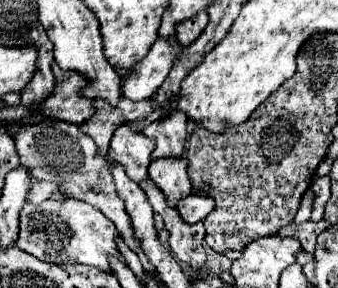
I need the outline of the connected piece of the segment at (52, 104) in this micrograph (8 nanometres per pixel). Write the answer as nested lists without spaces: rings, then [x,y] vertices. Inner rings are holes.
[[[57,63],[51,65],[53,75],[57,79],[57,87],[53,95],[41,105],[45,117],[63,119],[71,123],[83,123],[93,115],[93,101],[81,97],[81,89],[89,83],[81,73],[69,73],[61,69]]]

